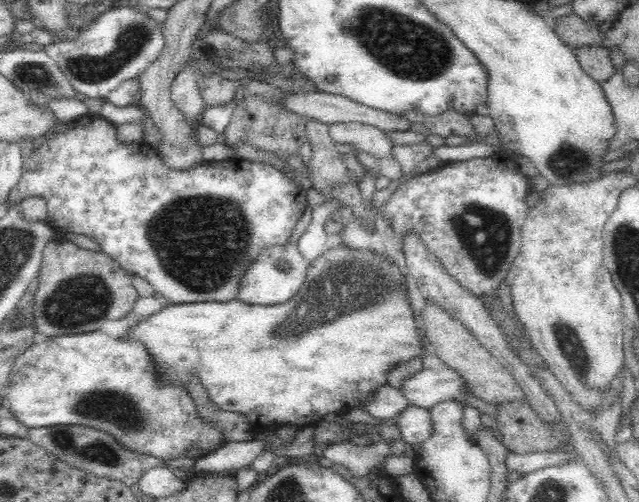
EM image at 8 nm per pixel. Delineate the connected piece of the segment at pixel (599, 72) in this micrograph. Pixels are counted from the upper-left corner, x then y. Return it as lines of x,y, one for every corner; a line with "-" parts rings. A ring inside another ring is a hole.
582,46
575,56
582,70
598,83
608,81
614,75
615,66
604,46

